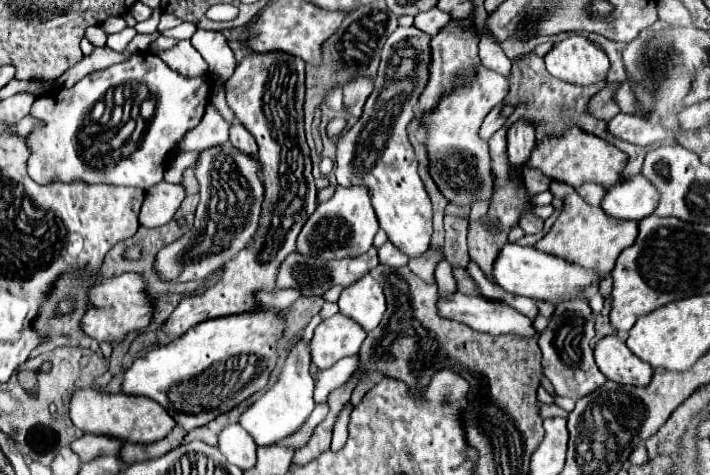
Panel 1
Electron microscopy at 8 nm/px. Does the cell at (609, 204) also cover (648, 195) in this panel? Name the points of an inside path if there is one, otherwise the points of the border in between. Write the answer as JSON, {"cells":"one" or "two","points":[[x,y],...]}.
{"cells":"one","points":[[614,209]]}

